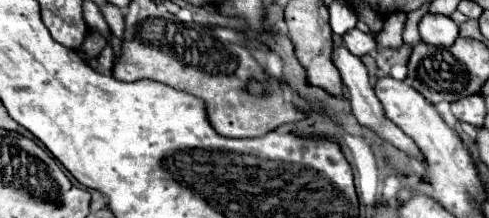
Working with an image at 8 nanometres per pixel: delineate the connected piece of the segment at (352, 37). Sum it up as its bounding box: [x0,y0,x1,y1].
[344,29,378,57]

